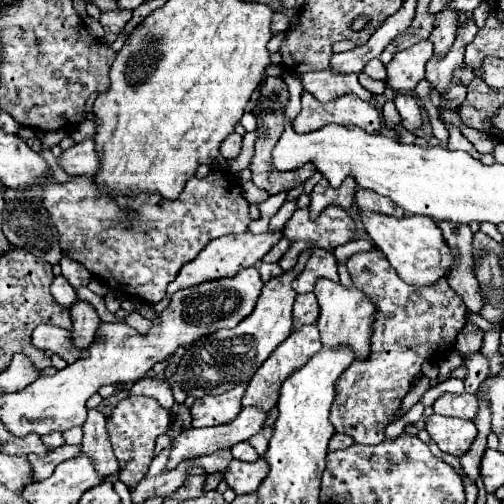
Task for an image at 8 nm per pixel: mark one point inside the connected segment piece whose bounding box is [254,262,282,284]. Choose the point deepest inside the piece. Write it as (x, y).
(267, 271)

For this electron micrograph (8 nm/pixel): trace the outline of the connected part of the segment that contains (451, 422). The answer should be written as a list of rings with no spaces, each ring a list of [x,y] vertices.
[[[438,414],[426,418],[426,430],[438,448],[452,456],[464,456],[476,438],[474,422]]]

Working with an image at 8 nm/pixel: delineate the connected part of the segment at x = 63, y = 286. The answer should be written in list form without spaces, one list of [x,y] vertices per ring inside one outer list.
[[[56,276],[52,286],[50,286],[52,296],[56,298],[56,302],[64,308],[70,308],[76,302],[76,290],[68,284],[68,280],[64,276]]]

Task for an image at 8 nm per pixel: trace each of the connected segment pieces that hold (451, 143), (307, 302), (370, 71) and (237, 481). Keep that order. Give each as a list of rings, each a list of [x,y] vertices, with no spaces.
[[[444,122],[444,124],[448,128],[448,148],[450,150],[464,150],[464,152],[468,152],[474,158],[480,158],[480,154],[476,152],[476,148],[462,136],[462,132],[460,132],[458,126],[454,126],[450,122]]]
[[[314,292],[298,294],[296,304],[294,304],[294,328],[292,330],[298,330],[300,326],[306,326],[306,324],[314,324],[318,314],[320,314],[320,308],[318,308],[318,300]]]
[[[380,58],[370,60],[370,62],[364,66],[364,72],[366,72],[368,76],[372,76],[374,80],[386,80],[386,68],[384,68],[384,64],[380,62]]]
[[[264,458],[256,460],[256,462],[240,462],[240,460],[232,460],[228,470],[224,472],[224,482],[228,484],[228,488],[232,488],[236,492],[236,496],[242,494],[250,494],[256,492],[260,482],[268,476],[268,464]]]

